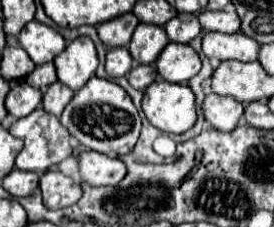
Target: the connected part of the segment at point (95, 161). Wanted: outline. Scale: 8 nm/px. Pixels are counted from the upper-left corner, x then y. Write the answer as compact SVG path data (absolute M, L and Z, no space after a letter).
M81 151L79 153L81 181L89 185L117 185L125 177L125 163L119 157L105 153Z

